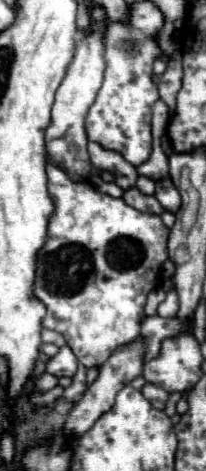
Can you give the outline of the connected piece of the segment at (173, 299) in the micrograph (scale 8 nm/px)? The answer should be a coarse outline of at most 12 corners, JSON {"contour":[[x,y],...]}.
{"contour":[[166,293],[158,307],[160,317],[174,317],[178,313],[178,293]]}

